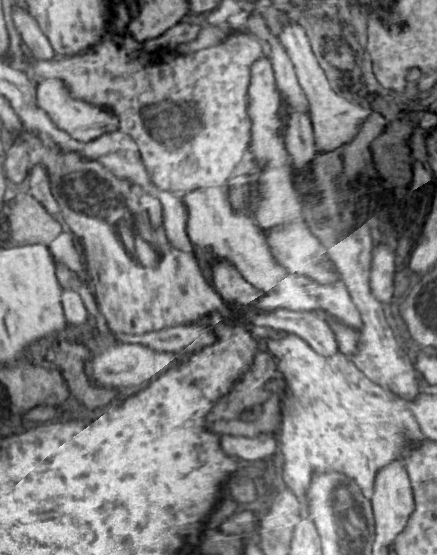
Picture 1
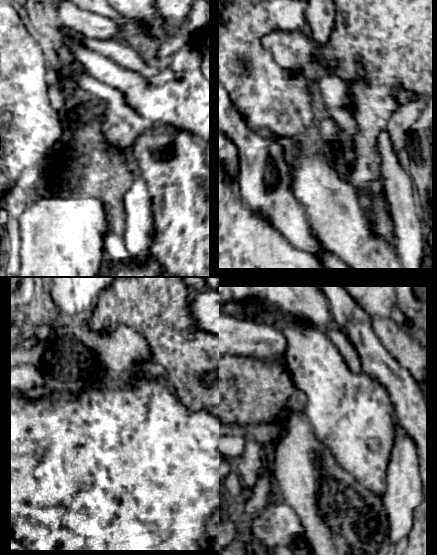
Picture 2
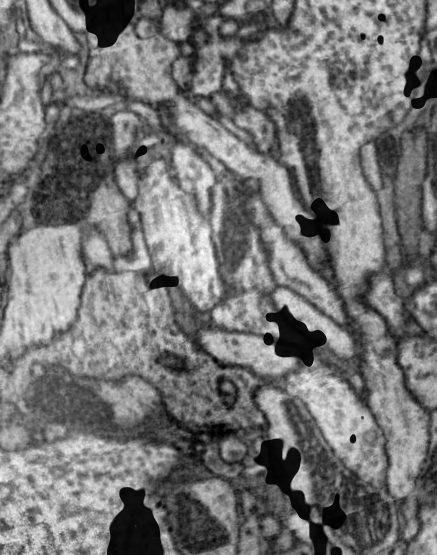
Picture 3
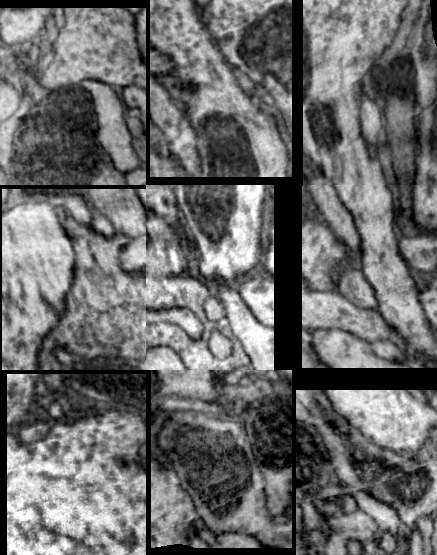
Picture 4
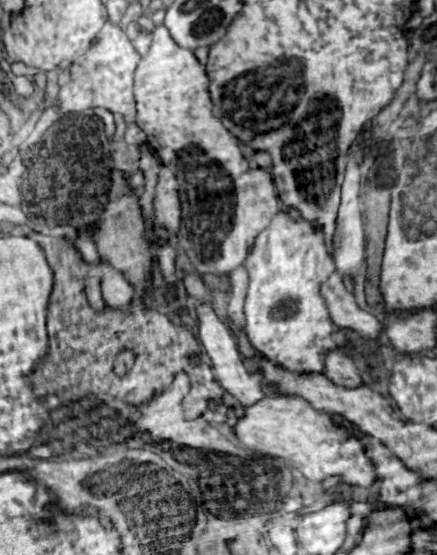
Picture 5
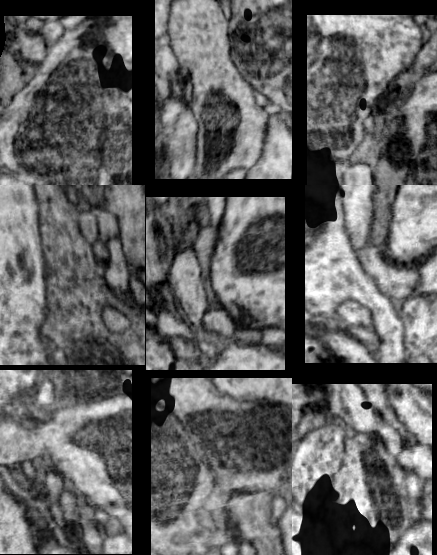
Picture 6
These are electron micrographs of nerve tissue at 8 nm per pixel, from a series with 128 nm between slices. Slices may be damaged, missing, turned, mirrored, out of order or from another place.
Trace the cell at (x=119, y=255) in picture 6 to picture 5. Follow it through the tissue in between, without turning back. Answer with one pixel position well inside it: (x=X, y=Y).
(x=119, y=295)

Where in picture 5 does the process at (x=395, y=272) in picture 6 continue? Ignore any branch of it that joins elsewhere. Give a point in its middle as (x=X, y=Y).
(x=343, y=306)

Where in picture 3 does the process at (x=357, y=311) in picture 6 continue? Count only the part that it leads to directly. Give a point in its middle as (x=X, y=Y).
(x=300, y=313)

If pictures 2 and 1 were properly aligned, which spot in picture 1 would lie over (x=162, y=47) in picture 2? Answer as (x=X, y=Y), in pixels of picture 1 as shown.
(x=83, y=106)

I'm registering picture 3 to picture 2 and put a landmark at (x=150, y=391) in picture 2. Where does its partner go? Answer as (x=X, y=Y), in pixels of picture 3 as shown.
(x=137, y=420)

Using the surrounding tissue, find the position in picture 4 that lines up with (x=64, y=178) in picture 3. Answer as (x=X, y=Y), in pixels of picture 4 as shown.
(x=49, y=154)

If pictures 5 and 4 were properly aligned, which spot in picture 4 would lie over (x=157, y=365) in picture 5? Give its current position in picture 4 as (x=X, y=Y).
(x=171, y=326)

